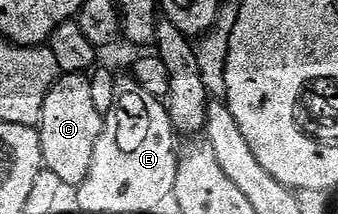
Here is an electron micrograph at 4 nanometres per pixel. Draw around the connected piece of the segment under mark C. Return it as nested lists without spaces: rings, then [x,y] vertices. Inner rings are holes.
[[[61,74],[42,104],[39,131],[44,165],[58,176],[63,185],[75,188],[88,181],[90,162],[94,160],[94,146],[105,125],[105,115],[94,108],[88,74]]]

